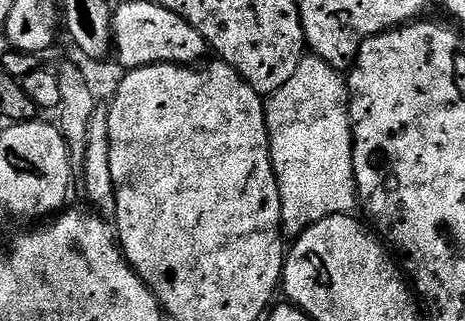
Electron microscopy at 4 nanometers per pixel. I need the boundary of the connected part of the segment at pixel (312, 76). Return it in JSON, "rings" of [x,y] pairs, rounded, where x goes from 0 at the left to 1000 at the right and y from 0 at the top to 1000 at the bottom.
{"rings":[[[680,171],[652,174],[649,190],[637,209],[637,234],[628,234],[628,246],[619,246],[619,259],[611,259],[611,271],[602,271],[602,283],[594,283],[570,318],[572,393],[581,424],[581,492],[585,495],[585,520],[589,523],[589,542],[598,561],[598,592],[602,595],[606,720],[624,745],[639,745],[658,713],[669,713],[673,701],[708,676],[759,667],[763,660],[759,651],[766,651],[770,639],[770,586],[761,567],[761,396],[753,386],[753,293],[746,255],[738,243],[733,252],[725,227],[705,199],[710,196],[703,187],[690,184]]]}

